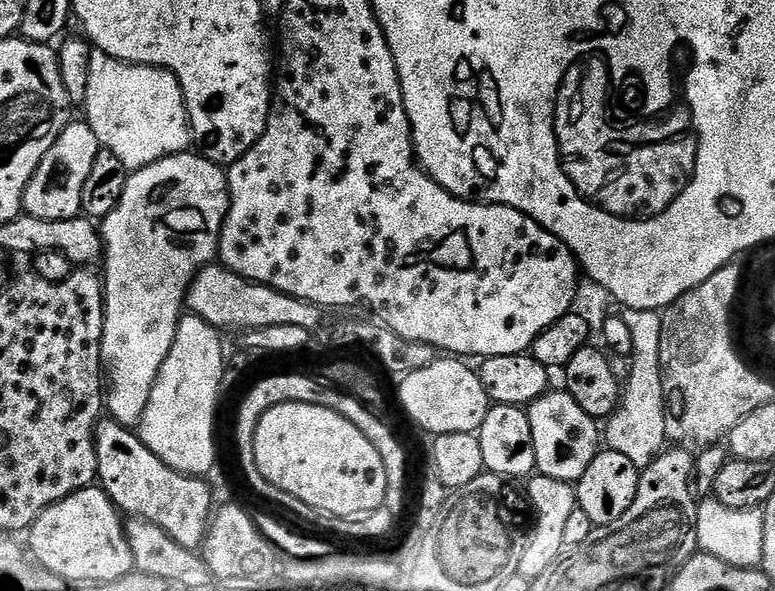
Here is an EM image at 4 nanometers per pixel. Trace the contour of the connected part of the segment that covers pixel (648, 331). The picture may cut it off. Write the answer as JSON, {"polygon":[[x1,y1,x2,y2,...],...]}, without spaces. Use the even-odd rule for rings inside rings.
{"polygon":[[624,308,622,317,630,330,633,342,630,355,632,373,629,374,628,380,626,376,623,381,620,407,607,417,608,429,603,429,602,436,611,451,626,454,626,458,630,458,636,468,643,470,660,455,666,444,664,387,660,377,661,313,657,310]]}

